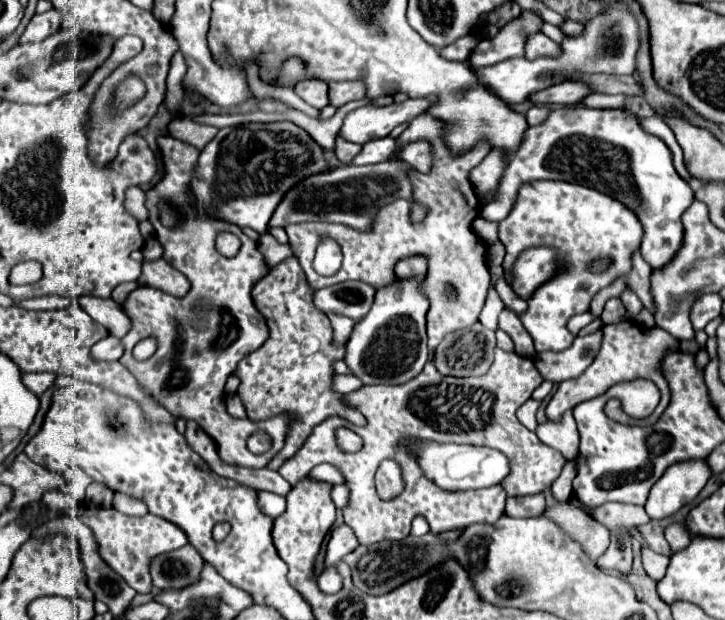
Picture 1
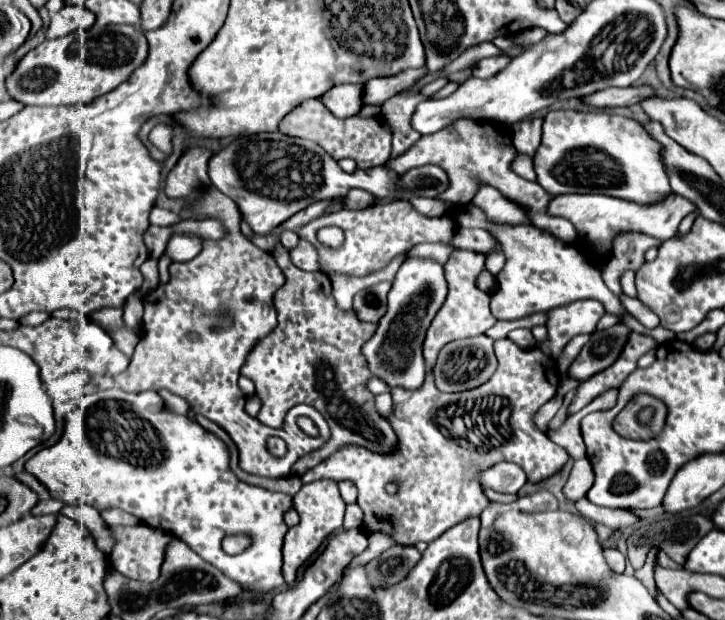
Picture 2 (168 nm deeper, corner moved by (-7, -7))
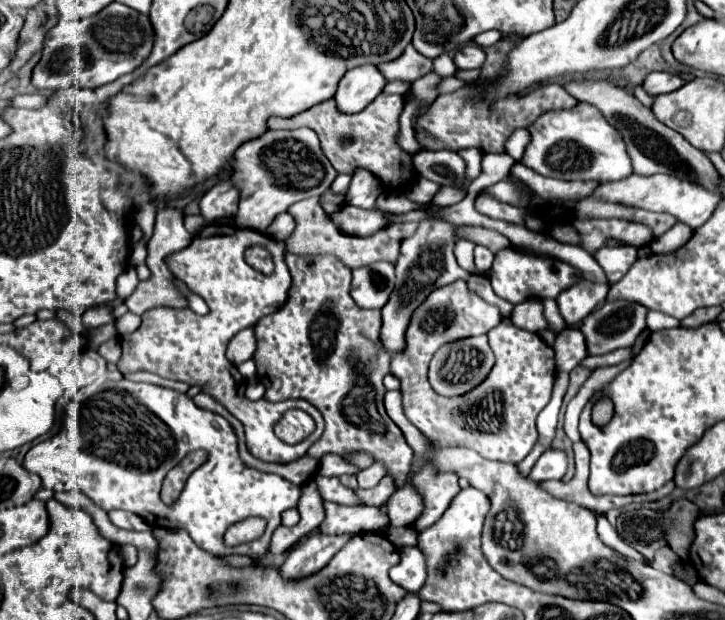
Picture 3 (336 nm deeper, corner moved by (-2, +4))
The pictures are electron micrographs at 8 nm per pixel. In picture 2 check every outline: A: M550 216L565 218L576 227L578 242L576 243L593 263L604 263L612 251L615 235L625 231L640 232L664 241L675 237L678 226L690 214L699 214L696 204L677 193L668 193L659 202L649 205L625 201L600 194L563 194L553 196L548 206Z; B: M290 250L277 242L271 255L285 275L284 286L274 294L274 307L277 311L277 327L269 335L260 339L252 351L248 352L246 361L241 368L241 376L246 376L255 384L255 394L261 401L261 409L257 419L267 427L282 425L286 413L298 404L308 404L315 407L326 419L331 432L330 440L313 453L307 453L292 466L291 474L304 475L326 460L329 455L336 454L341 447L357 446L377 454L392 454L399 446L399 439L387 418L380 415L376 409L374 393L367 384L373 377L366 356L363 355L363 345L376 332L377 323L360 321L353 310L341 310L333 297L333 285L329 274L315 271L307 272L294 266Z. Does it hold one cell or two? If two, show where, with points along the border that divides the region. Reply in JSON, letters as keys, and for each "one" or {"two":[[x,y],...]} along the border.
{"A":"one","B":"one"}

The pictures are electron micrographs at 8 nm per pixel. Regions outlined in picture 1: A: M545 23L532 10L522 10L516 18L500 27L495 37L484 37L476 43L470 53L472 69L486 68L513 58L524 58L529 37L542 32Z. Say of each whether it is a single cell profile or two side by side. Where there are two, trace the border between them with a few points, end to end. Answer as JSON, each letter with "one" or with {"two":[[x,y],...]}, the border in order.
{"A":"one"}

